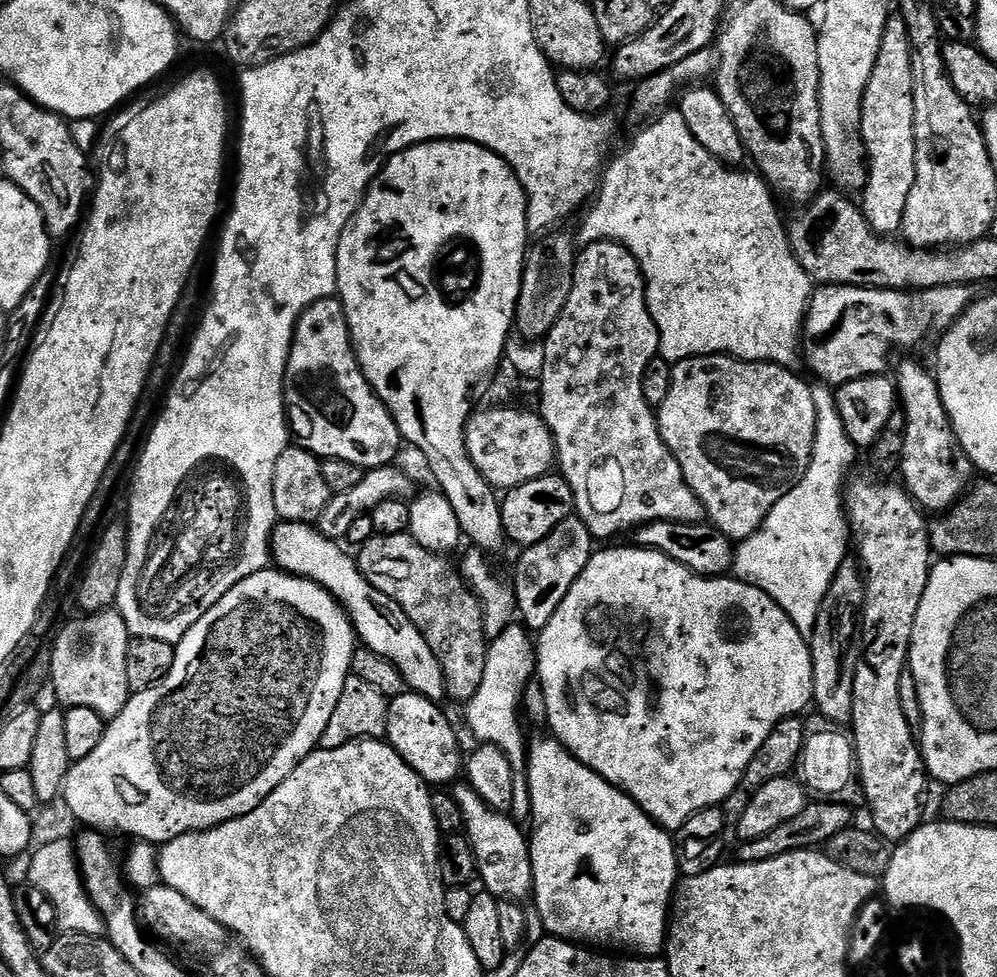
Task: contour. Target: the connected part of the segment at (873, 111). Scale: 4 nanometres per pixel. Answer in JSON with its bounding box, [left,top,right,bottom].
[860,14,916,237]

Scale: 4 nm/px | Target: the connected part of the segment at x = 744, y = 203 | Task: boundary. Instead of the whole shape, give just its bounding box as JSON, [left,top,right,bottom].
[584,110,814,365]

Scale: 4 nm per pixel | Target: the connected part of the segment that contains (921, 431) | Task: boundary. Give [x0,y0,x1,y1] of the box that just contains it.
[894,360,973,513]

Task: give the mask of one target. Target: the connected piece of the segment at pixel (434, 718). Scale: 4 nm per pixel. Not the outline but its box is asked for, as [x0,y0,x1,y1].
[387,690,466,786]

